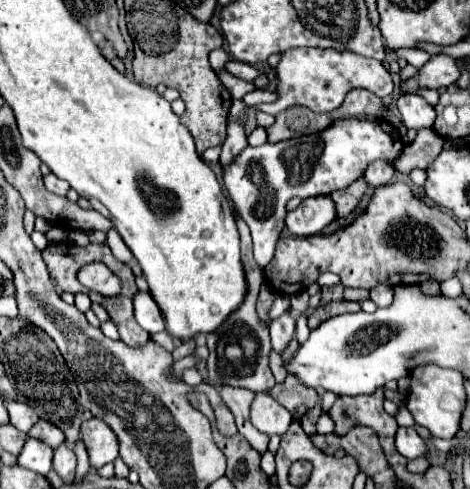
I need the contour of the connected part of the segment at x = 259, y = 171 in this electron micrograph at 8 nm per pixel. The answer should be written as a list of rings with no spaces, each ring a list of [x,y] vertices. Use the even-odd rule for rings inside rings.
[[[344,119],[330,125],[324,133],[296,137],[282,143],[266,143],[262,147],[242,149],[232,163],[222,171],[224,185],[230,193],[236,213],[246,221],[254,241],[254,257],[260,267],[274,257],[276,243],[282,233],[286,203],[292,197],[330,195],[336,189],[348,187],[364,175],[370,161],[394,161],[402,153],[402,139],[394,125],[380,119]]]

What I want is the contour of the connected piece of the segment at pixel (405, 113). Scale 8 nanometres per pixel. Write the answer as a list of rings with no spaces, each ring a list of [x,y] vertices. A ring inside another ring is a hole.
[[[400,95],[396,107],[402,123],[408,129],[424,129],[424,127],[432,127],[434,123],[434,117],[436,117],[434,107],[428,105],[418,95]]]

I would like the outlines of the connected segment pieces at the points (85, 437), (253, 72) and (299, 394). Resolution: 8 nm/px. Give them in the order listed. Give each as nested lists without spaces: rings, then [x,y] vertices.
[[[92,417],[82,423],[80,427],[82,441],[86,443],[90,465],[94,469],[100,469],[106,463],[112,463],[118,457],[118,437],[114,431],[100,419]]]
[[[230,61],[230,63],[226,63],[226,69],[228,69],[232,75],[236,75],[238,79],[244,79],[244,81],[254,81],[254,79],[260,75],[260,71],[258,71],[256,67],[252,67],[252,65],[248,65],[248,63],[240,63],[240,61]]]
[[[288,375],[288,379],[280,385],[276,385],[272,391],[268,391],[270,395],[274,395],[284,407],[290,409],[292,415],[302,417],[304,411],[308,411],[310,407],[314,407],[320,397],[314,389],[306,387],[304,383],[300,383],[300,379],[296,375]]]

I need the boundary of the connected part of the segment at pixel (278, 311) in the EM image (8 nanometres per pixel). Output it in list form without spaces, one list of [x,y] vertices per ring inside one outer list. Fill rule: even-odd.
[[[278,295],[272,309],[270,309],[270,319],[276,319],[288,311],[290,311],[290,299],[286,295]]]

